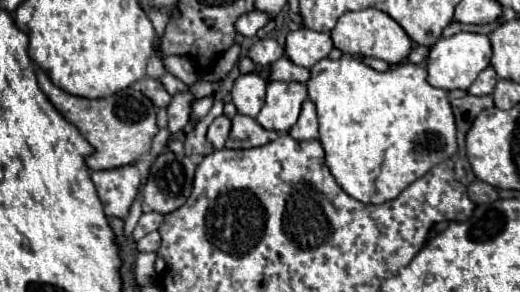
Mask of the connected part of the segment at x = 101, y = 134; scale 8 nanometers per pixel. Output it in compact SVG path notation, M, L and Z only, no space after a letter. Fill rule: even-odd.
M37 69L37 79L41 91L49 97L55 109L73 123L79 133L93 145L95 153L87 157L87 167L93 171L101 169L119 169L125 165L135 165L141 155L147 155L151 149L151 141L157 135L157 107L147 99L139 89L127 87L105 99L83 99L73 97L51 83L47 73Z

